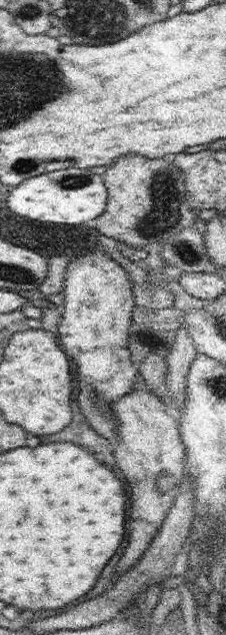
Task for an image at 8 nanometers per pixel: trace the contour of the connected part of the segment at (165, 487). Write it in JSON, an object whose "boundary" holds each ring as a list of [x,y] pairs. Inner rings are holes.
{"boundary":[[[139,380],[135,390],[123,398],[113,402],[115,418],[119,419],[119,434],[115,446],[115,458],[119,470],[129,480],[129,492],[135,498],[129,498],[127,522],[131,528],[129,544],[119,560],[117,570],[113,574],[113,582],[117,576],[125,574],[137,560],[141,560],[143,552],[149,548],[154,536],[163,524],[167,511],[179,492],[179,488],[187,473],[185,472],[184,444],[178,429],[178,421],[170,411],[169,406],[151,393],[147,386]]]}

